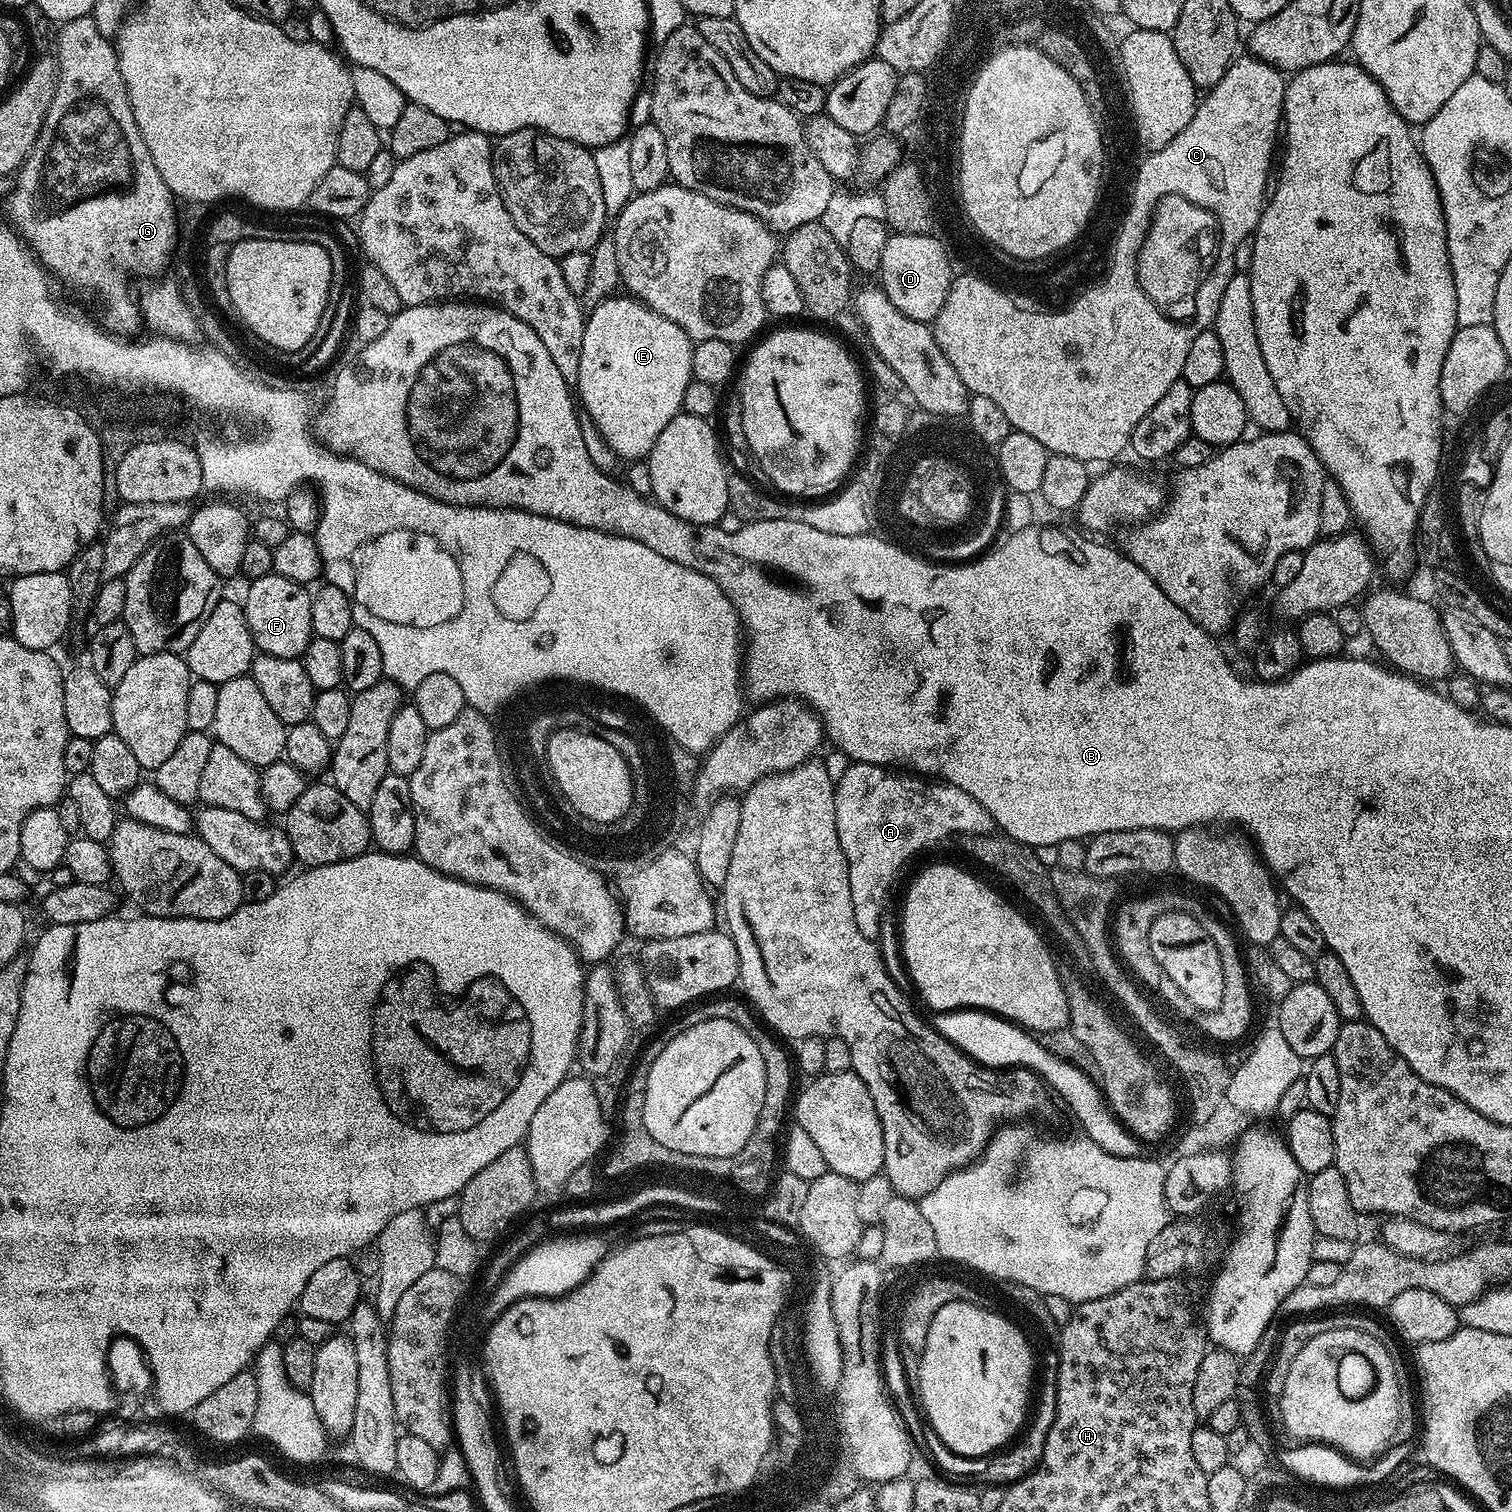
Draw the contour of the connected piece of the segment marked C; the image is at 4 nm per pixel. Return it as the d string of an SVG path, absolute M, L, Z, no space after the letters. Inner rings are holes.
M1237 55L1229 64L1226 74L1222 74L1222 82L1218 82L1214 87L1203 93L1202 99L1197 103L1194 110L1194 118L1190 118L1186 130L1182 130L1182 134L1178 134L1178 138L1174 138L1174 142L1162 146L1156 152L1149 152L1149 161L1144 164L1142 169L1138 170L1136 174L1138 183L1135 203L1132 203L1131 215L1128 215L1122 235L1119 238L1119 244L1116 244L1115 268L1112 269L1111 279L1108 279L1105 285L1101 285L1100 296L1092 296L1092 304L1080 304L1073 312L1067 312L1066 318L1063 318L1063 316L1057 318L1032 317L1027 316L1024 312L1016 311L1016 308L1012 307L1012 303L1009 303L1008 299L1000 297L996 286L978 291L972 280L953 279L948 288L946 302L934 321L936 341L942 350L942 354L946 354L946 358L950 358L950 366L954 366L954 370L958 370L958 378L962 378L962 382L968 387L972 396L985 396L993 400L1006 413L1006 418L1010 418L1015 431L1030 434L1030 438L1042 442L1042 446L1046 446L1046 450L1053 456L1069 456L1085 462L1093 462L1092 460L1112 460L1123 448L1125 451L1129 447L1134 434L1134 426L1138 426L1138 422L1142 422L1142 418L1146 418L1146 414L1160 401L1162 394L1166 394L1166 390L1170 390L1170 386L1174 386L1174 382L1182 379L1182 366L1186 366L1186 353L1190 351L1194 338L1198 338L1201 330L1208 330L1213 327L1218 314L1218 302L1222 302L1222 294L1226 291L1226 285L1230 283L1230 278L1237 275L1234 266L1234 250L1238 250L1238 242L1242 242L1242 238L1252 236L1260 225L1260 215L1264 212L1266 193L1270 188L1268 171L1272 168L1272 151L1276 148L1276 136L1278 140L1278 133L1281 131L1284 115L1285 73L1275 68L1274 65L1259 60L1257 56L1243 55ZM1166 195L1181 195L1182 198L1188 199L1190 203L1204 207L1216 216L1216 223L1219 225L1218 251L1215 254L1210 271L1203 277L1198 286L1194 323L1169 320L1165 317L1156 308L1154 302L1140 289L1139 279L1136 277L1136 259L1139 258L1140 247L1147 236L1149 226L1151 226L1153 208Z

